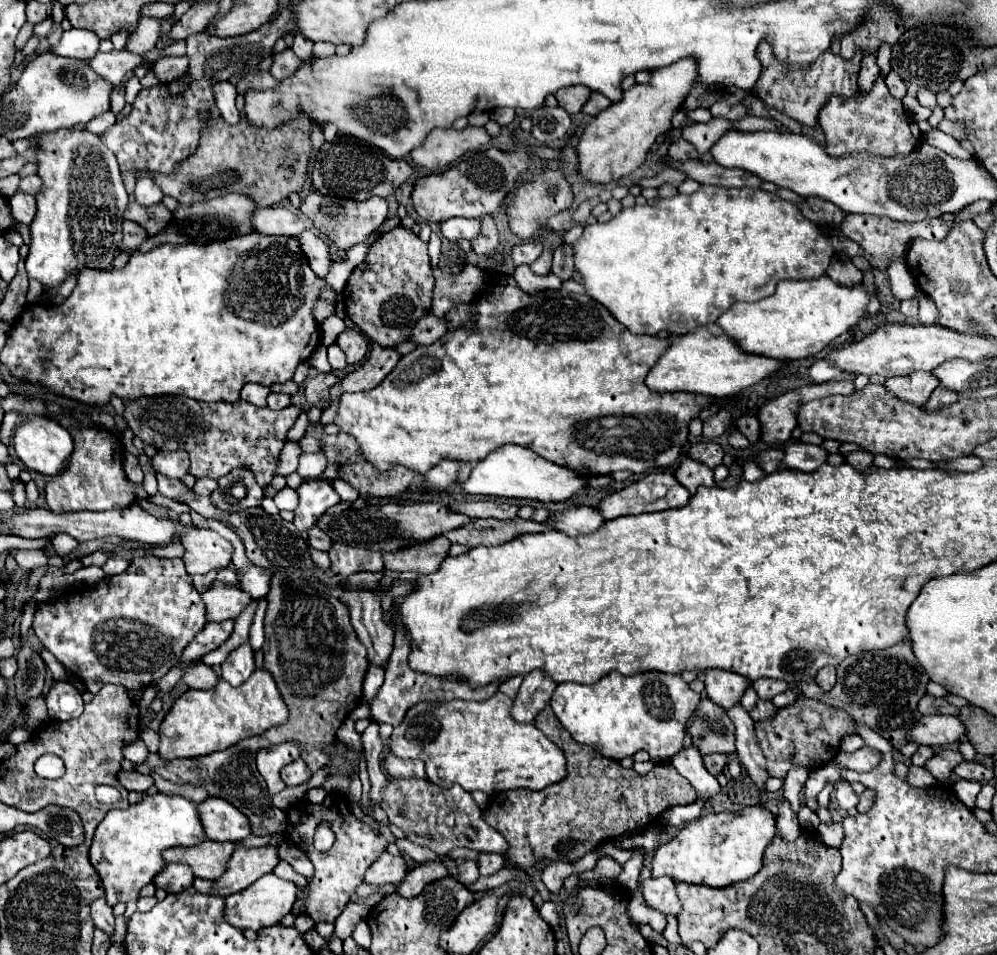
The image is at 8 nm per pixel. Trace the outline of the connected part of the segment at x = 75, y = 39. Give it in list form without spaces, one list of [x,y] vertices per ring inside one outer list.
[[[68,30],[62,36],[62,42],[58,46],[52,46],[52,52],[58,56],[70,56],[70,58],[80,58],[80,60],[90,60],[98,52],[100,38],[94,36],[94,32],[86,30]]]

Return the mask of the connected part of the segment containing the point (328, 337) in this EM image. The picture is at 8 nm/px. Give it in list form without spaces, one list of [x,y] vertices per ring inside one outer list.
[[[338,316],[324,320],[324,324],[322,324],[322,344],[326,344],[326,346],[334,344],[336,338],[338,338],[344,330],[346,330],[346,324],[344,324],[344,320],[338,320]]]

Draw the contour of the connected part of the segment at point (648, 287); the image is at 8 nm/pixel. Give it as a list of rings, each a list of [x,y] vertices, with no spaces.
[[[700,186],[698,192],[686,196],[686,194],[676,194],[674,198],[658,198],[654,202],[648,202],[644,206],[634,206],[634,208],[624,208],[620,214],[616,214],[610,222],[596,222],[588,224],[582,232],[582,236],[572,244],[574,250],[574,270],[582,278],[582,286],[588,296],[592,296],[596,302],[606,306],[612,316],[624,324],[632,334],[658,334],[660,330],[666,330],[670,334],[686,334],[692,332],[698,326],[712,324],[720,318],[720,314],[726,312],[734,302],[756,302],[766,296],[770,296],[776,290],[776,284],[780,280],[810,280],[818,278],[826,272],[830,260],[832,260],[832,246],[830,242],[822,236],[818,224],[806,220],[800,210],[786,200],[780,200],[772,192],[764,192],[758,188],[720,188],[720,186]]]

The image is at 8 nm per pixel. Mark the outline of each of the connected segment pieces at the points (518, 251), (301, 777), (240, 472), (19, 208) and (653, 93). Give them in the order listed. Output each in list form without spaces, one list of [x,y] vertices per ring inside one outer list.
[[[534,240],[534,242],[524,242],[524,244],[518,244],[512,248],[512,260],[516,266],[520,264],[532,264],[540,252],[544,250],[544,244],[542,240]]]
[[[302,758],[294,760],[294,762],[288,764],[286,768],[282,768],[282,772],[280,772],[282,780],[286,782],[286,786],[298,786],[298,784],[310,780],[310,774],[312,774],[312,772],[308,770],[308,766],[306,766],[306,762],[304,762]]]
[[[238,468],[228,476],[218,478],[218,488],[212,492],[212,504],[222,512],[242,512],[250,506],[260,506],[264,492],[254,484],[252,472]]]
[[[16,192],[12,198],[10,198],[10,210],[12,210],[12,218],[20,224],[30,224],[34,220],[34,214],[36,214],[36,200],[34,196],[30,194],[24,194],[24,192]]]
[[[686,58],[672,66],[664,66],[652,72],[652,82],[648,86],[636,84],[624,92],[622,102],[600,112],[582,132],[576,146],[578,152],[578,174],[590,184],[610,184],[622,176],[638,170],[650,146],[662,132],[668,132],[672,114],[682,106],[686,94],[692,90],[696,80],[696,64]]]

